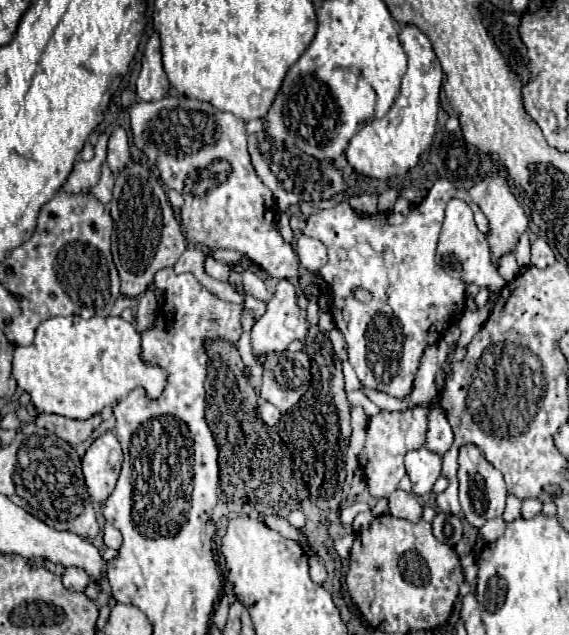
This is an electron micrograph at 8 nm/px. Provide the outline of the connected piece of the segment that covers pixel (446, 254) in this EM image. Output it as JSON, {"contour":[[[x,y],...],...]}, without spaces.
{"contour":[[[453,198],[445,208],[445,222],[441,228],[439,244],[437,244],[437,262],[439,266],[453,278],[461,278],[467,284],[477,284],[481,288],[489,288],[491,292],[499,292],[505,286],[505,280],[497,272],[491,262],[491,250],[485,234],[481,234],[473,222],[473,212],[467,202]]]}

